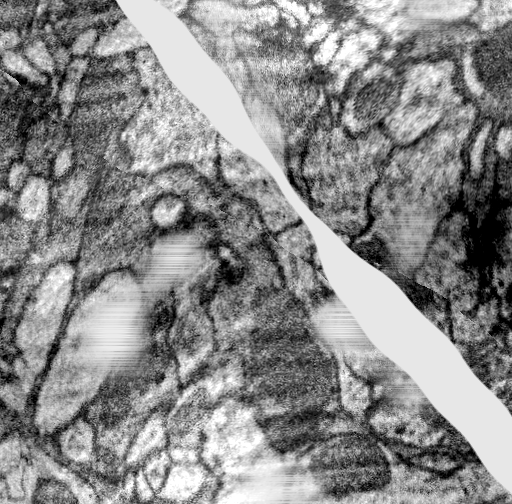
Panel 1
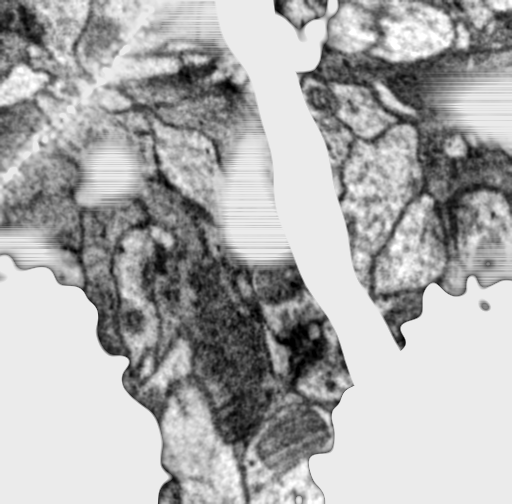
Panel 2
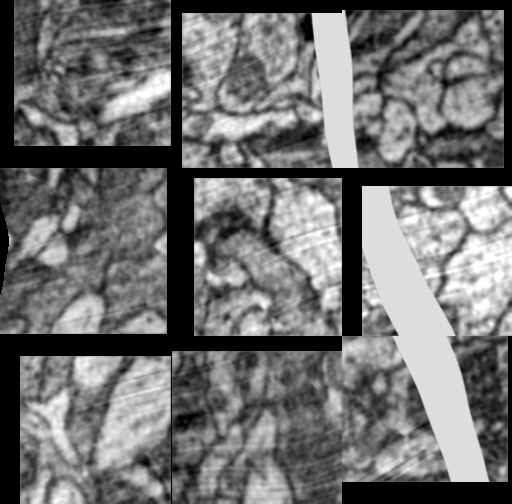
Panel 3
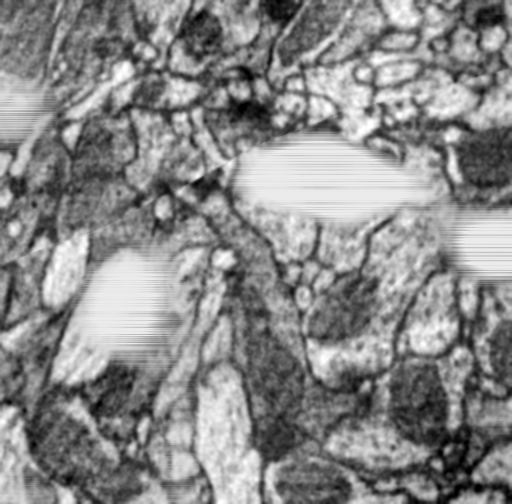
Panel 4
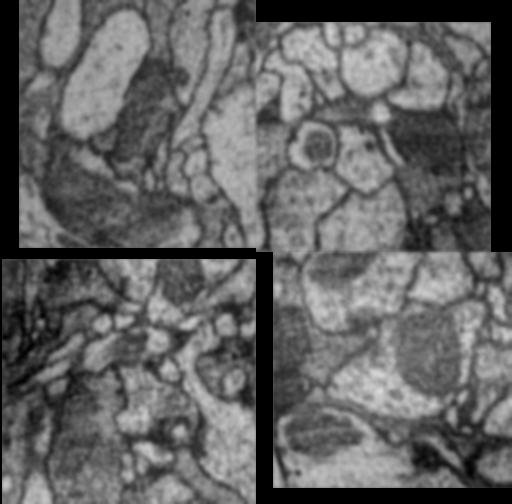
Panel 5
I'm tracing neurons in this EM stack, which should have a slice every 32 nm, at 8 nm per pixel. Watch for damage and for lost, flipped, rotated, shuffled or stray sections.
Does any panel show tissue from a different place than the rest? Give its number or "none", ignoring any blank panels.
none

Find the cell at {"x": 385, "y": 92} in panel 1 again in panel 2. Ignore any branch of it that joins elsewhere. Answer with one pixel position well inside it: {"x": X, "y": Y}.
{"x": 316, "y": 100}

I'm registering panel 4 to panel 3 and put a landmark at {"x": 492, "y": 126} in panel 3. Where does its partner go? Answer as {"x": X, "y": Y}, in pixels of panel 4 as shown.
{"x": 470, "y": 116}

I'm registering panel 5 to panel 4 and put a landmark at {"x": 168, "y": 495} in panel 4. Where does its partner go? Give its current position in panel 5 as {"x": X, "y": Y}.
{"x": 191, "y": 224}

